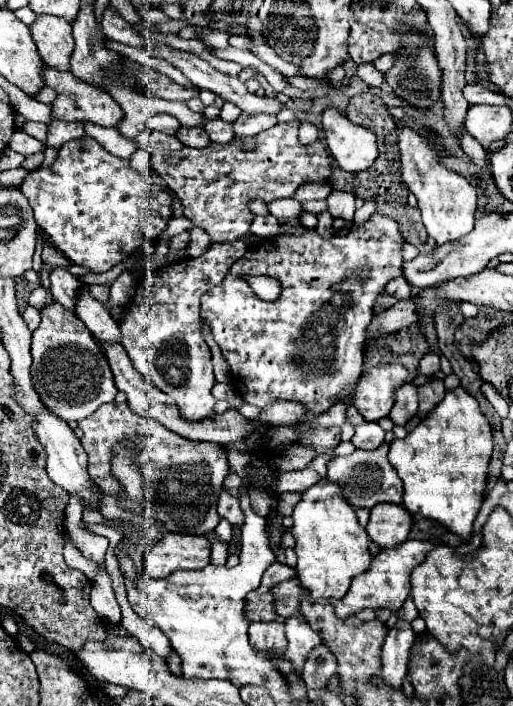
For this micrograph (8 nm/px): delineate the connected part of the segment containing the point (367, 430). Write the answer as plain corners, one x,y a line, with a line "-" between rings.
365,421
355,429
351,443
357,449
377,449
383,445
383,437
385,437
385,431
381,429
379,423
367,423

